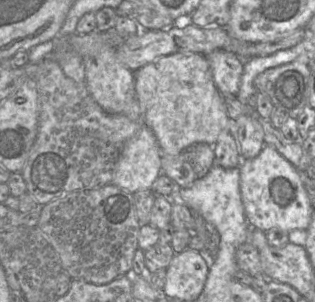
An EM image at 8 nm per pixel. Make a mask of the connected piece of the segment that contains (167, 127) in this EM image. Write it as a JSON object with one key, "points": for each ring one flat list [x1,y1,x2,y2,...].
{"points":[[194,52,164,55,133,72,144,124,154,132,163,154,178,155,198,143,215,145,219,136,231,129,223,95,214,83,205,55]]}

